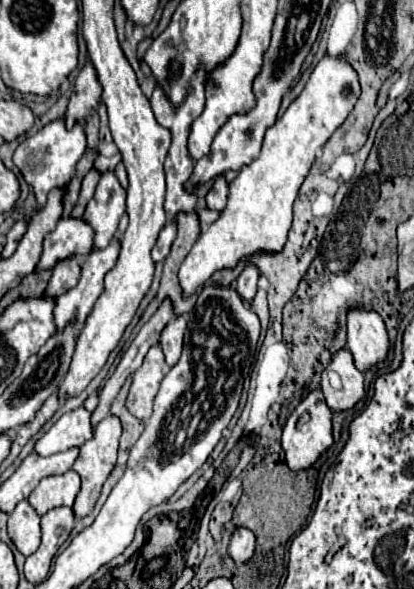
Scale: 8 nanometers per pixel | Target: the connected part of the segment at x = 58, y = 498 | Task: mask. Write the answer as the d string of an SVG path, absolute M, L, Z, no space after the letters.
M67 470L59 476L43 478L37 488L31 492L27 502L35 508L39 516L57 506L71 506L79 492L79 476L73 470Z

